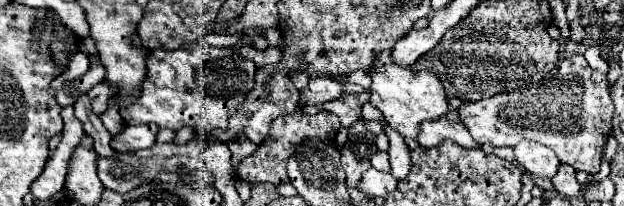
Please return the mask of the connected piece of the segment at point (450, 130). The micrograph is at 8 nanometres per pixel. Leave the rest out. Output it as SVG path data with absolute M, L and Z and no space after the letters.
M452 119L424 121L420 127L420 135L416 135L416 143L420 147L436 147L444 139L452 139L462 147L478 147L478 143L474 143L470 131L460 121L452 121Z

